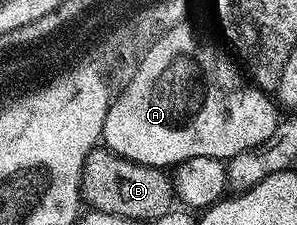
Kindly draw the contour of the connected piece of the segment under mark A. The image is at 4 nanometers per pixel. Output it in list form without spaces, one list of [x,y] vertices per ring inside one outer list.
[[[187,25],[173,26],[154,37],[140,57],[129,82],[110,101],[103,142],[120,158],[162,168],[175,168],[181,162],[191,160],[191,156],[228,160],[239,152],[247,152],[263,144],[263,140],[268,140],[271,132],[275,132],[279,121],[278,103],[261,87],[247,80],[228,53],[225,55],[219,47],[204,42]]]

